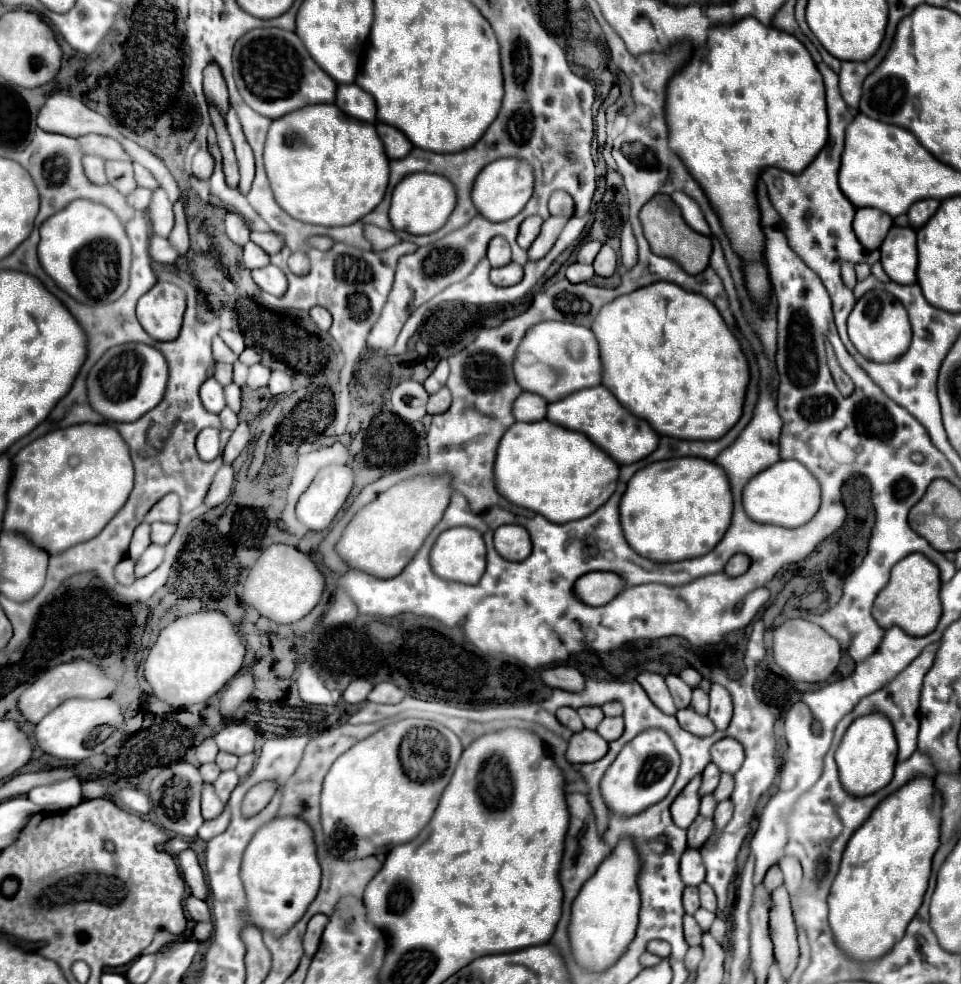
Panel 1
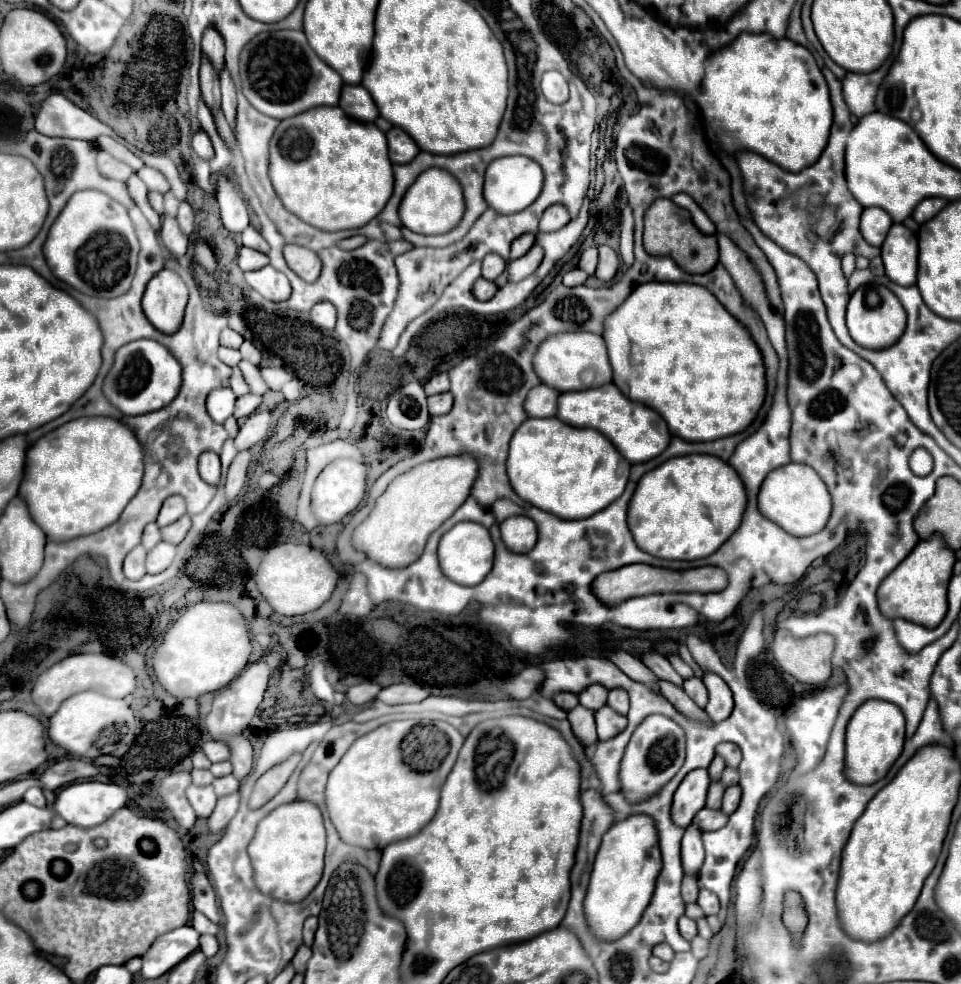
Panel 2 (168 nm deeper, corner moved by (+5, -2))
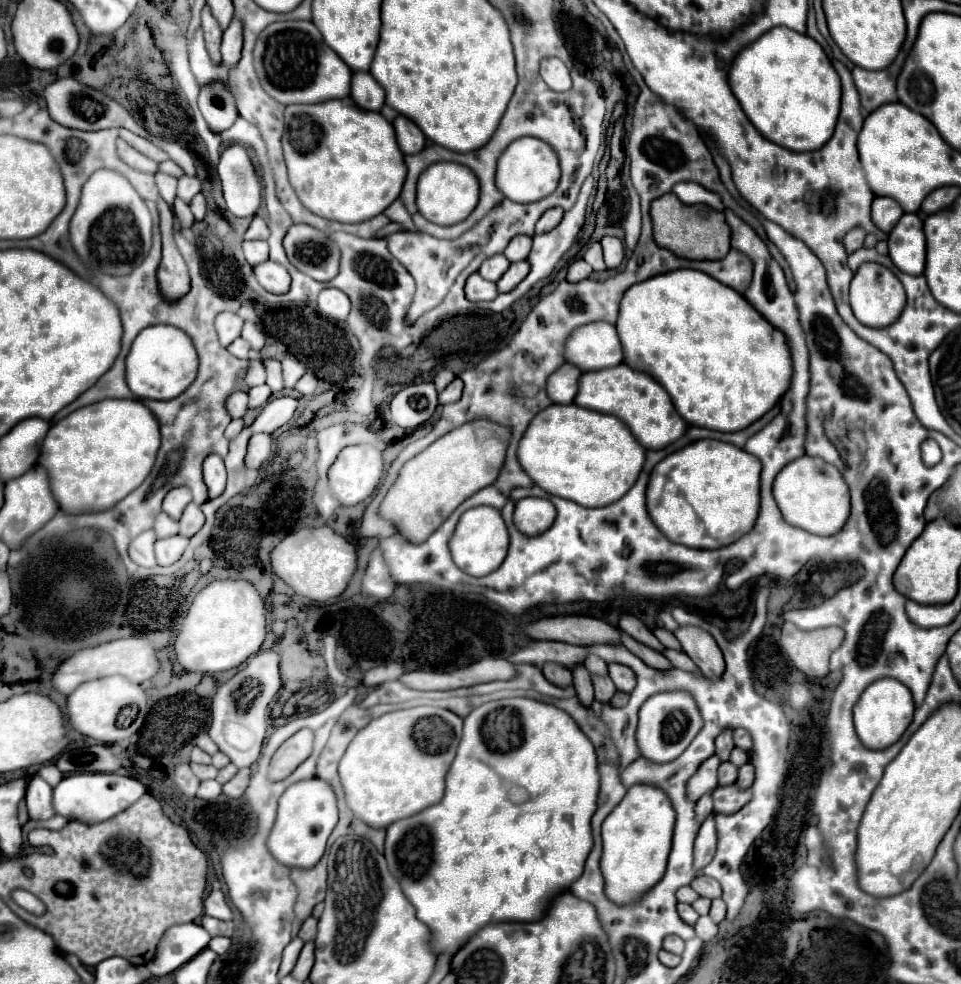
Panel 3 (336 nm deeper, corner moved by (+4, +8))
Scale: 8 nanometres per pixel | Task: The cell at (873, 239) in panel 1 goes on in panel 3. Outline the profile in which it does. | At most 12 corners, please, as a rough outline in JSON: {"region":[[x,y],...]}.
{"region":[[875,198],[873,222],[891,232],[903,216],[893,198]]}

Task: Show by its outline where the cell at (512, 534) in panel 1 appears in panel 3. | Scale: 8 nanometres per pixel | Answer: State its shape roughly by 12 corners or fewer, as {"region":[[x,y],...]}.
{"region":[[523,498],[513,514],[527,536],[543,534],[555,522],[545,498]]}

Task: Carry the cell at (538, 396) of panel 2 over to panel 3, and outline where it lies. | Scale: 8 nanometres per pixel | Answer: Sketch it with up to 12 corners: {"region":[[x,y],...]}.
{"region":[[565,362],[547,380],[555,404],[571,404],[581,374]]}

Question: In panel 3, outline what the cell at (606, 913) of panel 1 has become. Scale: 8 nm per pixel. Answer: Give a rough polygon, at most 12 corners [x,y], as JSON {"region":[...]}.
{"region":[[631,786],[603,822],[611,902],[635,902],[665,874],[669,796]]}

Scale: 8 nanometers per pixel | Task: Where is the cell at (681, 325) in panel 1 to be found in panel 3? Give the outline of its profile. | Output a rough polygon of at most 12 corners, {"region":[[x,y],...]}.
{"region":[[701,270],[621,300],[625,364],[691,424],[739,432],[791,386],[791,352]]}

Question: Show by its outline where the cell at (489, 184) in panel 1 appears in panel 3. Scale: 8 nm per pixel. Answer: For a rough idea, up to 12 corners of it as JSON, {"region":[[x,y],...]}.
{"region":[[517,138],[497,162],[505,198],[529,204],[561,178],[555,150]]}

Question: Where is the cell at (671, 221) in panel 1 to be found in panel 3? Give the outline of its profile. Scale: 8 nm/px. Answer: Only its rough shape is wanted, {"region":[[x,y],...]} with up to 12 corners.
{"region":[[675,194],[651,202],[653,238],[687,260],[731,250],[725,214]]}

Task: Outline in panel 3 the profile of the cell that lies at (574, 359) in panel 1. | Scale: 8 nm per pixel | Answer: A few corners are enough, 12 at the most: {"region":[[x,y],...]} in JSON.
{"region":[[609,322],[567,338],[565,360],[583,372],[617,366],[623,346]]}

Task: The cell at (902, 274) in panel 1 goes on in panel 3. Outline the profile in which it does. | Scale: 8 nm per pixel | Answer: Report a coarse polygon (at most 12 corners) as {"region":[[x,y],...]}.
{"region":[[917,214],[889,234],[889,256],[907,274],[925,270],[925,234]]}

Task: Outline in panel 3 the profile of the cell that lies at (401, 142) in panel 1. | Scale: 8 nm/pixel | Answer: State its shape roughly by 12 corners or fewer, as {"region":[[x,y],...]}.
{"region":[[393,120],[403,154],[417,154],[427,138],[413,120]]}

